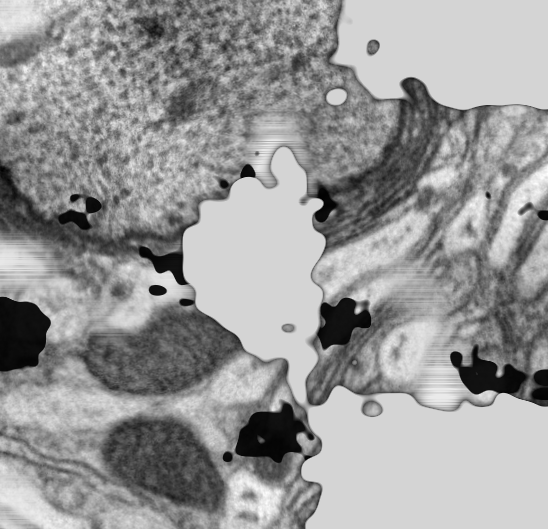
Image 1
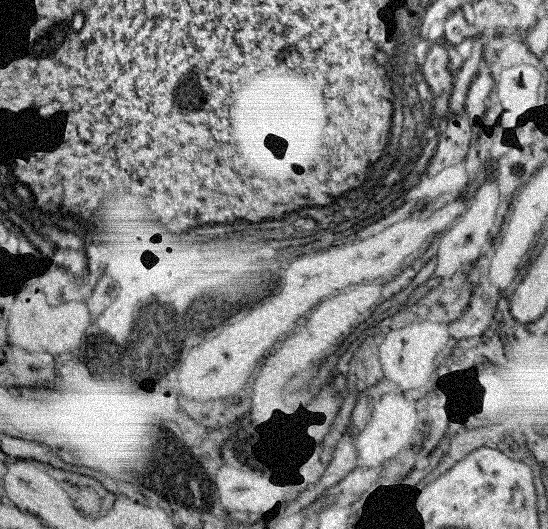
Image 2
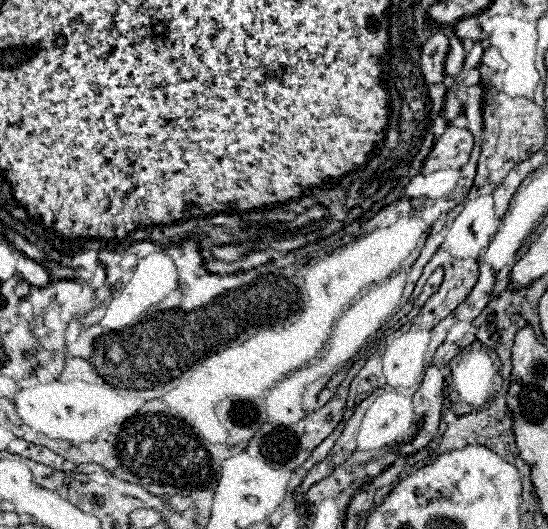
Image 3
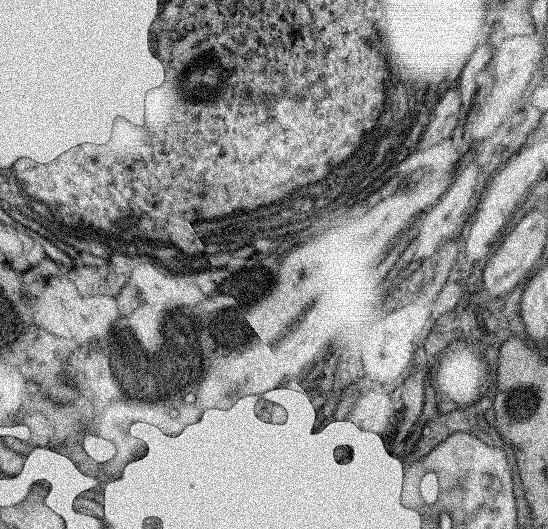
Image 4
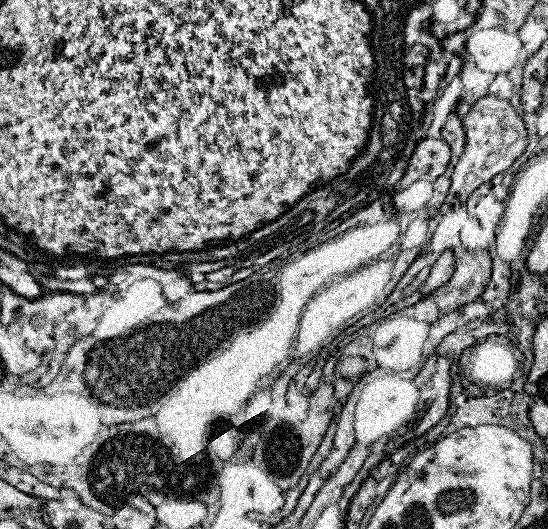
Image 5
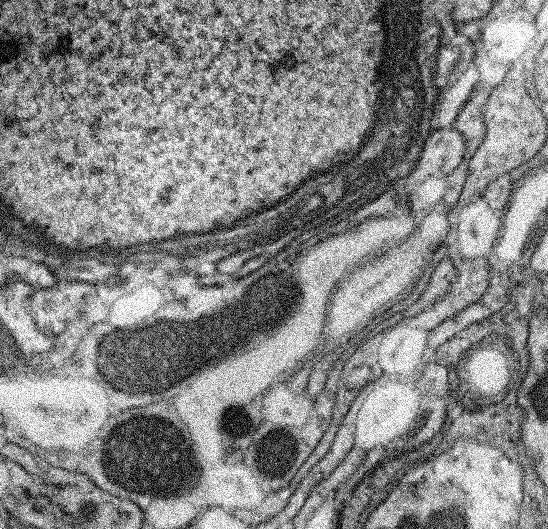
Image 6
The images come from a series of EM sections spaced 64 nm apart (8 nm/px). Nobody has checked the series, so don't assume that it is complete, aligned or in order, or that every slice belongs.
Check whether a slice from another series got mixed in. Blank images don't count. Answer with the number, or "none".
none

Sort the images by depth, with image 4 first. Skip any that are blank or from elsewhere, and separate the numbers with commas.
4, 2, 1, 3, 5, 6

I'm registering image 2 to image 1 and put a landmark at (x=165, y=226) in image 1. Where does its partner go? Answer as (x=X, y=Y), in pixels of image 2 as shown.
(x=177, y=219)

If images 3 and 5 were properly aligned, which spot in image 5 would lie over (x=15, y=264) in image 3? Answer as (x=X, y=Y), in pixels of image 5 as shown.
(x=2, y=272)

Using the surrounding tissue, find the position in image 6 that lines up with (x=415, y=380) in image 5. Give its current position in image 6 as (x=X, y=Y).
(x=415, y=390)

